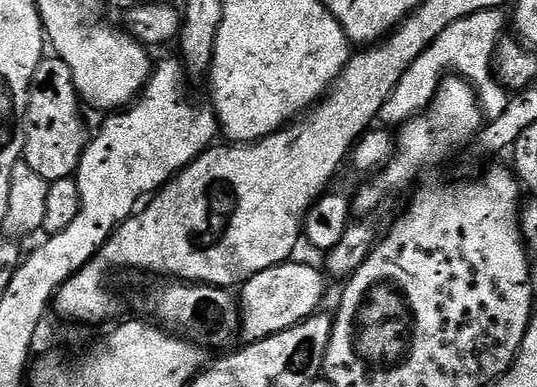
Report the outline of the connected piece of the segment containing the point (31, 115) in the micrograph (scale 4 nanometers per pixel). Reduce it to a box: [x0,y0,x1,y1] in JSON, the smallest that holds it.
[22,54,88,181]

